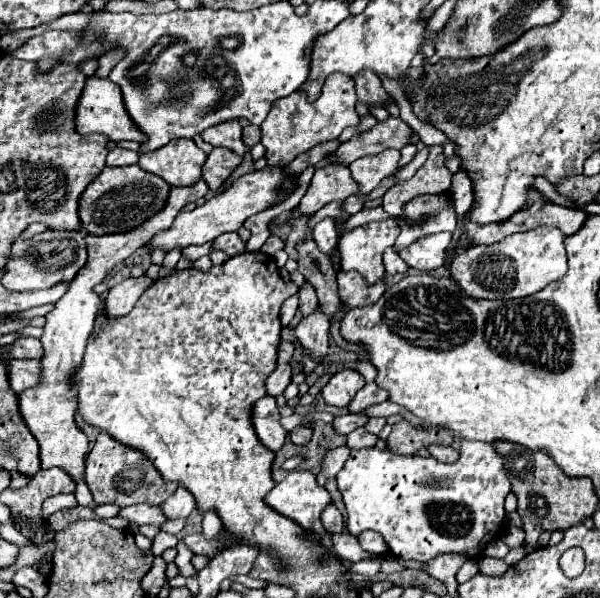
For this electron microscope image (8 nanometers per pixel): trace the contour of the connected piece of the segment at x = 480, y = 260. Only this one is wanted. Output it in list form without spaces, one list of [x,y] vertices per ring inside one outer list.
[[[538,226],[534,230],[506,236],[488,246],[472,246],[456,256],[450,264],[452,278],[472,298],[524,298],[566,274],[564,234],[552,226]]]

